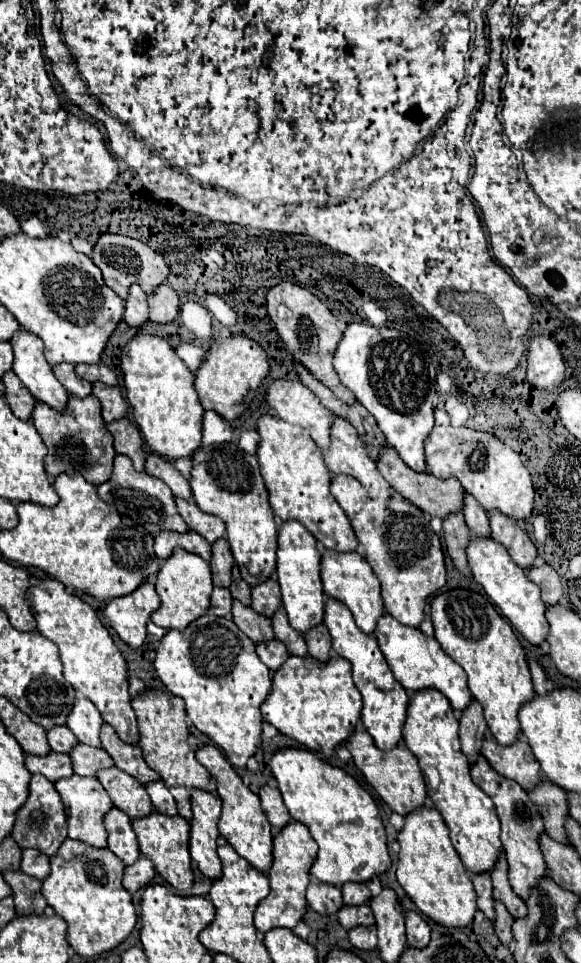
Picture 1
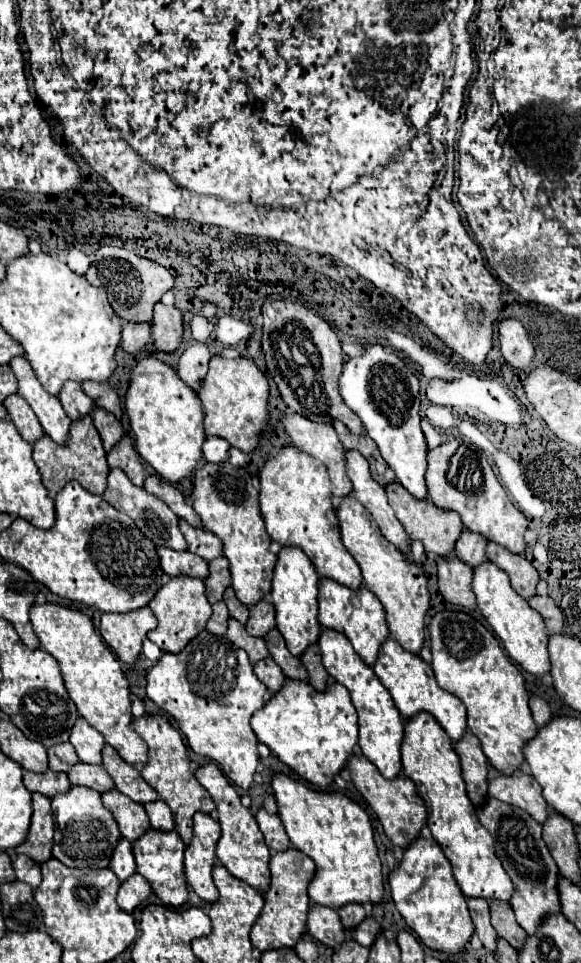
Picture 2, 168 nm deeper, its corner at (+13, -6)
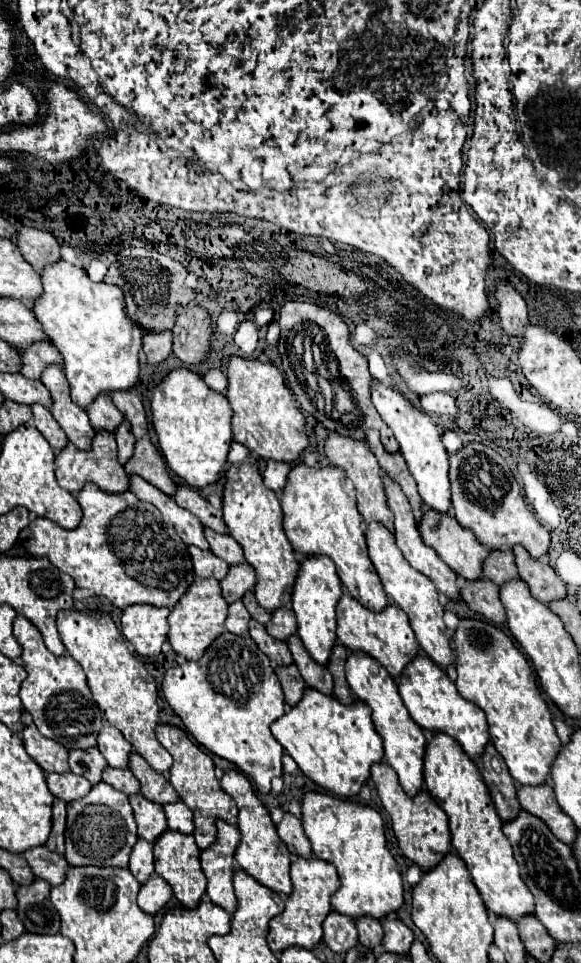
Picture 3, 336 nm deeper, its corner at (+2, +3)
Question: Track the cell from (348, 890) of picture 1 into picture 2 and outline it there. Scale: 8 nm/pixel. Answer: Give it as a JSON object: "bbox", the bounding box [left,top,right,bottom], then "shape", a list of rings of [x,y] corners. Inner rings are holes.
{"bbox":[337,903,367,929],"shape":[[[347,903],[347,905],[339,907],[337,913],[339,913],[341,923],[343,923],[345,929],[355,927],[355,923],[359,923],[363,919],[363,915],[367,915],[365,909],[363,909],[363,905],[359,905],[359,903]]]}

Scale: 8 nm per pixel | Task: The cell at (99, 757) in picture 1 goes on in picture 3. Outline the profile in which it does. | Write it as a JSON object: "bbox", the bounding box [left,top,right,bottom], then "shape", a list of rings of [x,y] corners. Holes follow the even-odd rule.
{"bbox":[102,768,140,796],"shape":[[[108,768],[106,774],[102,774],[102,780],[110,784],[112,788],[124,792],[126,796],[138,794],[140,792],[140,782],[134,778],[130,770],[118,770],[118,768]]]}

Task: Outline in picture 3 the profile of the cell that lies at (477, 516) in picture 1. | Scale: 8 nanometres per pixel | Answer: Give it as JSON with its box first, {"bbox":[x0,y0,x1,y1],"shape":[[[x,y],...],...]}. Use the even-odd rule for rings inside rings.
{"bbox":[484,552,520,586],"shape":[[[492,552],[484,562],[484,578],[492,580],[496,586],[502,586],[510,580],[520,580],[514,554],[506,552]]]}

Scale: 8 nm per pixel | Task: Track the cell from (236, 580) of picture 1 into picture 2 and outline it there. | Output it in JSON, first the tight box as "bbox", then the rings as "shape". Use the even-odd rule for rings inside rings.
{"bbox":[223,587,249,623],"shape":[[[227,587],[227,589],[225,589],[223,601],[225,601],[225,605],[227,605],[227,609],[229,609],[229,615],[231,615],[233,619],[237,619],[239,623],[245,623],[245,621],[247,621],[249,607],[247,607],[247,605],[243,605],[243,603],[235,597],[233,587]]]}

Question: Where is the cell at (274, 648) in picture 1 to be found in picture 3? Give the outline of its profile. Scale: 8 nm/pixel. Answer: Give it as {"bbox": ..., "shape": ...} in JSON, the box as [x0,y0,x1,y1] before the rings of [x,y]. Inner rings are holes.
{"bbox":[276,666,306,706],"shape":[[[284,666],[284,668],[276,668],[278,680],[282,684],[282,690],[286,694],[286,702],[288,706],[296,706],[306,690],[306,682],[302,682],[302,676],[298,672],[298,668],[292,666]]]}

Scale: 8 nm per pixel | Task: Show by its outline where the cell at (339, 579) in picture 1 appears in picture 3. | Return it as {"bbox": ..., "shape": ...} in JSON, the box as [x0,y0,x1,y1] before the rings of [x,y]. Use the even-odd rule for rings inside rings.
{"bbox":[338,596,420,678],"shape":[[[344,596],[338,602],[338,640],[350,650],[350,652],[364,652],[378,660],[392,678],[400,678],[402,670],[420,654],[420,644],[410,628],[408,616],[398,606],[388,606],[384,612],[374,614],[366,610],[360,602],[348,596]]]}

